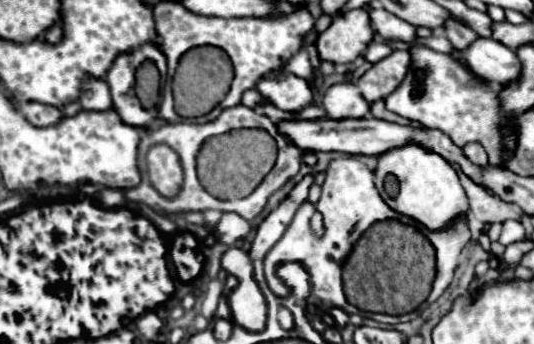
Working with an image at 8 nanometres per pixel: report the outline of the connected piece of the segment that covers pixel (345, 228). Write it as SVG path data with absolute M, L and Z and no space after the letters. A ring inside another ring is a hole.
M343 155L339 159L333 159L331 165L327 167L323 193L321 193L317 205L305 201L299 207L299 211L295 213L295 217L293 217L291 225L287 227L287 231L283 233L283 237L265 255L263 269L265 269L265 279L267 279L269 289L277 297L285 297L285 295L291 293L291 289L275 273L277 273L277 267L283 261L295 261L295 263L301 263L303 269L309 273L309 281L313 281L313 299L319 303L321 309L327 311L327 309L339 307L347 315L359 313L359 309L349 305L345 295L343 295L341 265L343 265L343 261L347 259L353 249L353 245L365 232L365 229L369 229L375 221L397 219L397 217L399 215L385 203L379 194L374 183L373 172L365 163L361 163L359 159L355 159L351 155ZM313 211L319 211L323 215L325 233L321 237L315 237L311 227L309 227ZM355 225L357 225L357 231L353 231Z

